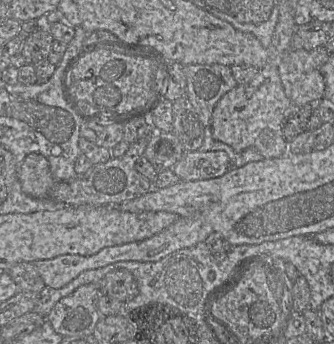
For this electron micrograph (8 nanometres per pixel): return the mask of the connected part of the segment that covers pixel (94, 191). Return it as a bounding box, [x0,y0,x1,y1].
[17,138,153,206]

